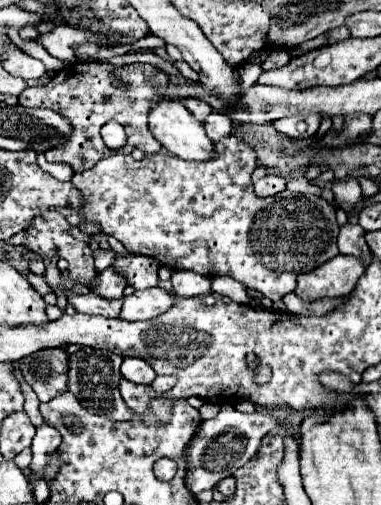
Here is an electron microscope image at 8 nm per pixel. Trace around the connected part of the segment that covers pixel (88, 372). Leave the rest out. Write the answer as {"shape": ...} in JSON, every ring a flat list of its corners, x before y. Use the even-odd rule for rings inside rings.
{"shape":[[83,347,81,351,73,353,69,357,69,391,77,395,77,399,97,415,105,415,115,421,125,421,125,419,135,419,135,413,123,403,117,383,121,379,121,355,111,355,109,351,101,349,91,349]]}

